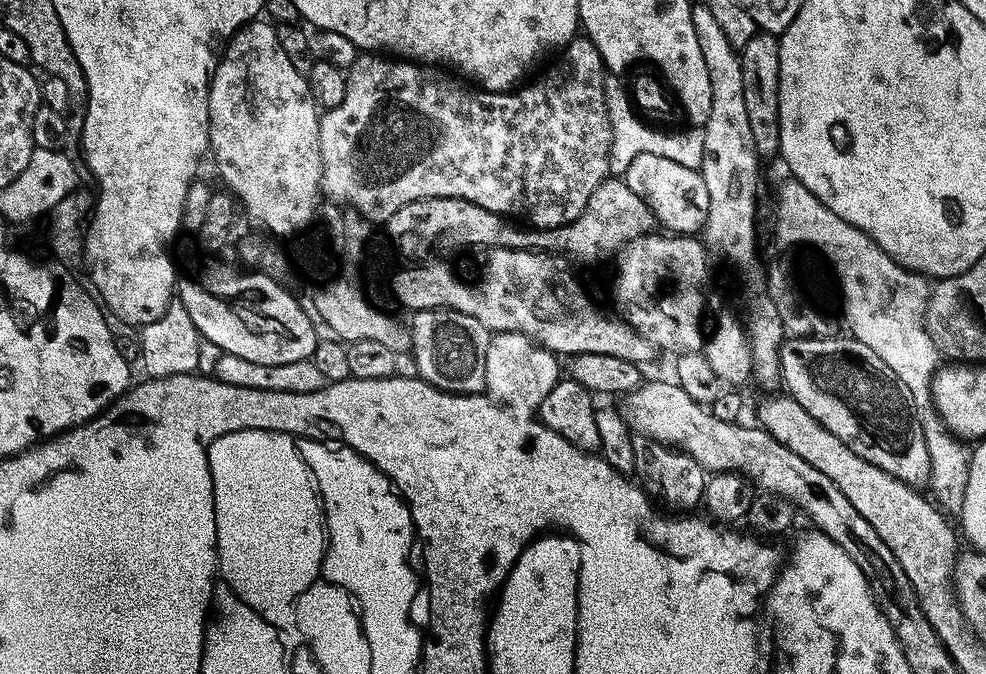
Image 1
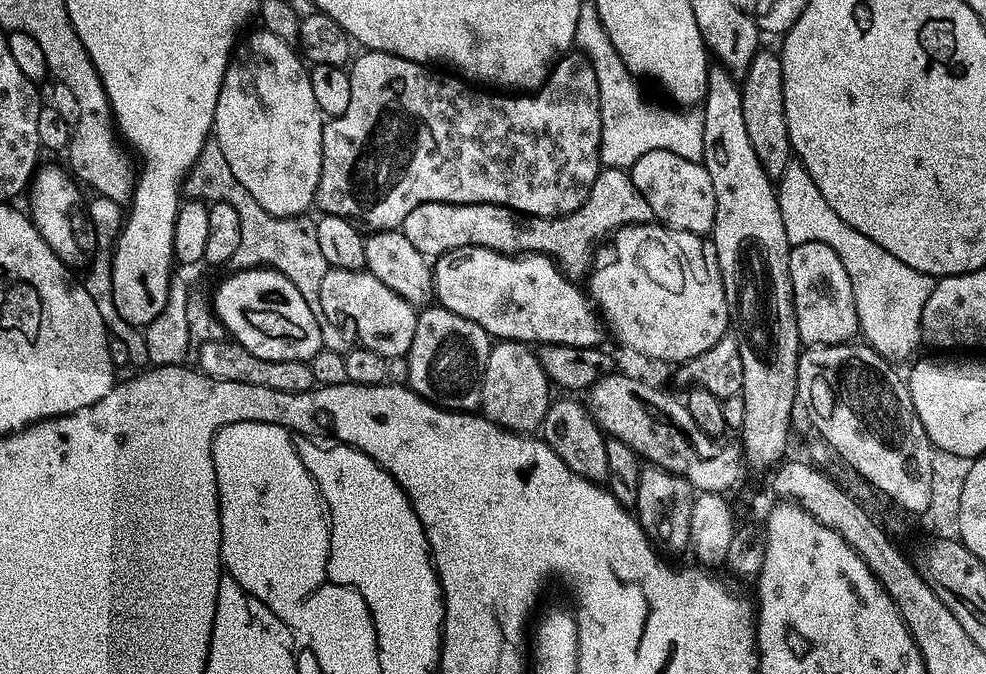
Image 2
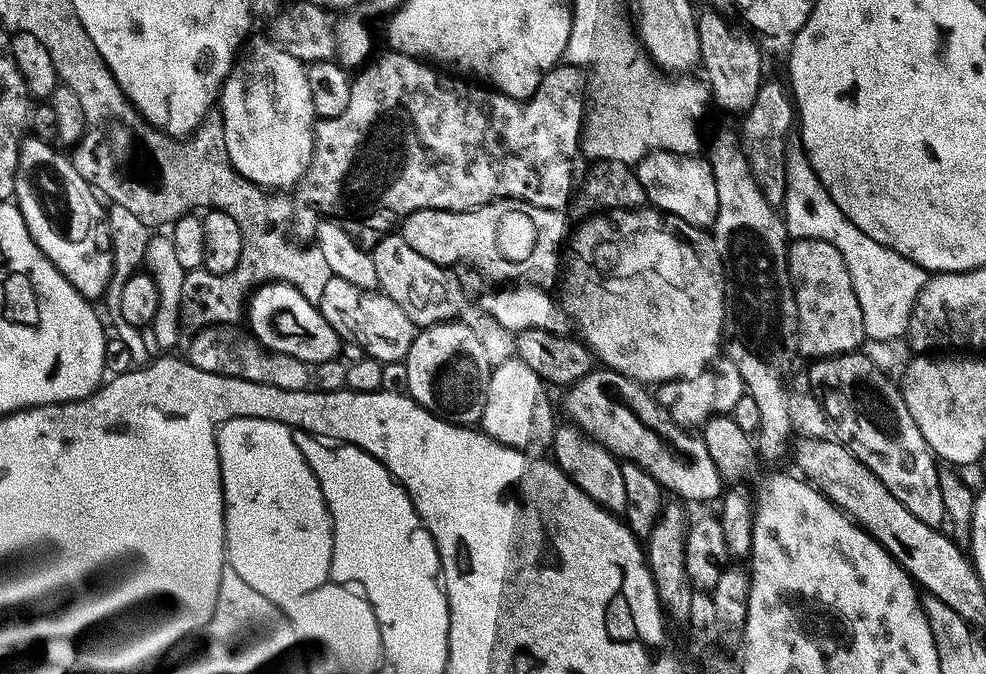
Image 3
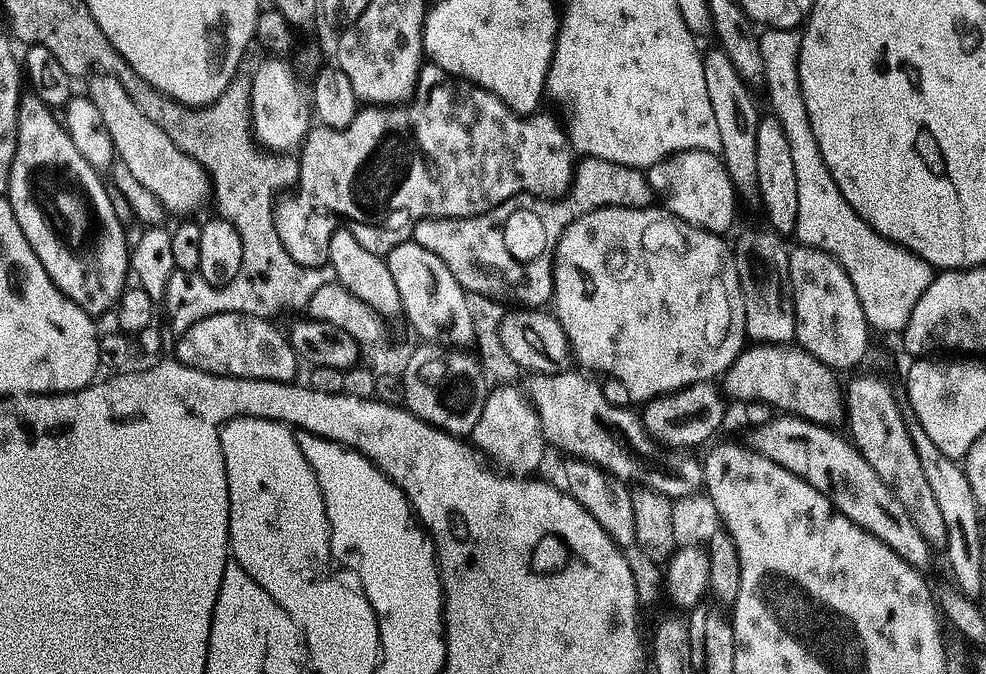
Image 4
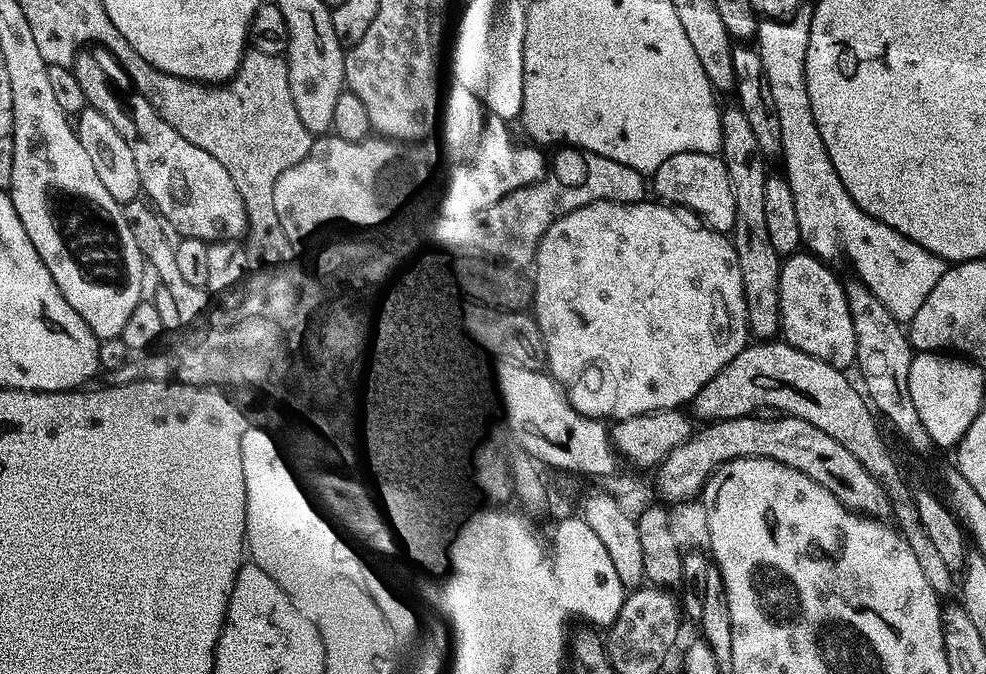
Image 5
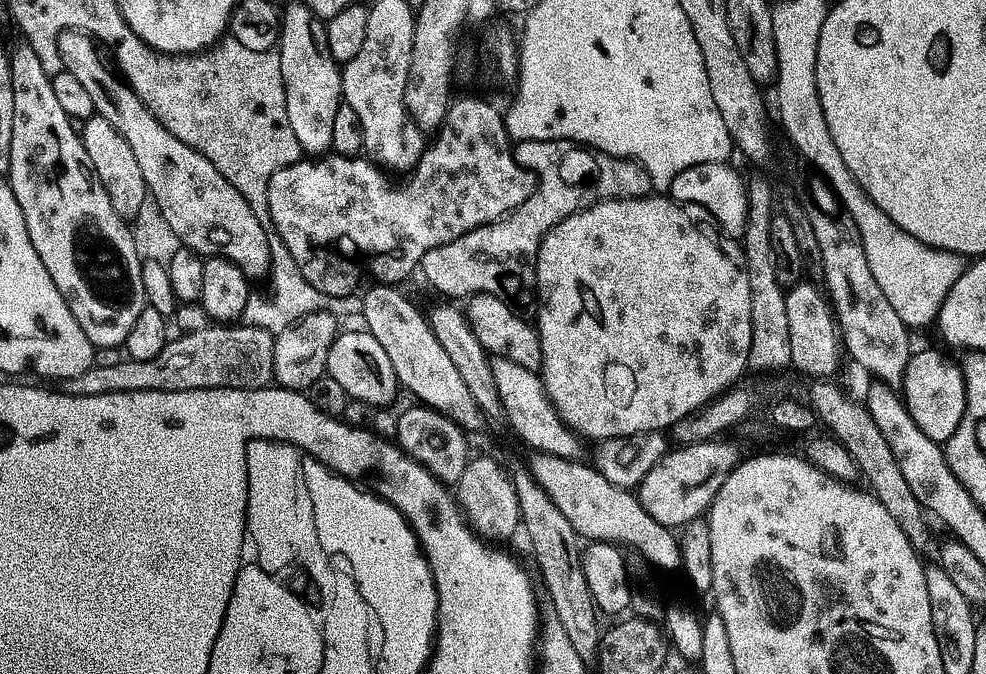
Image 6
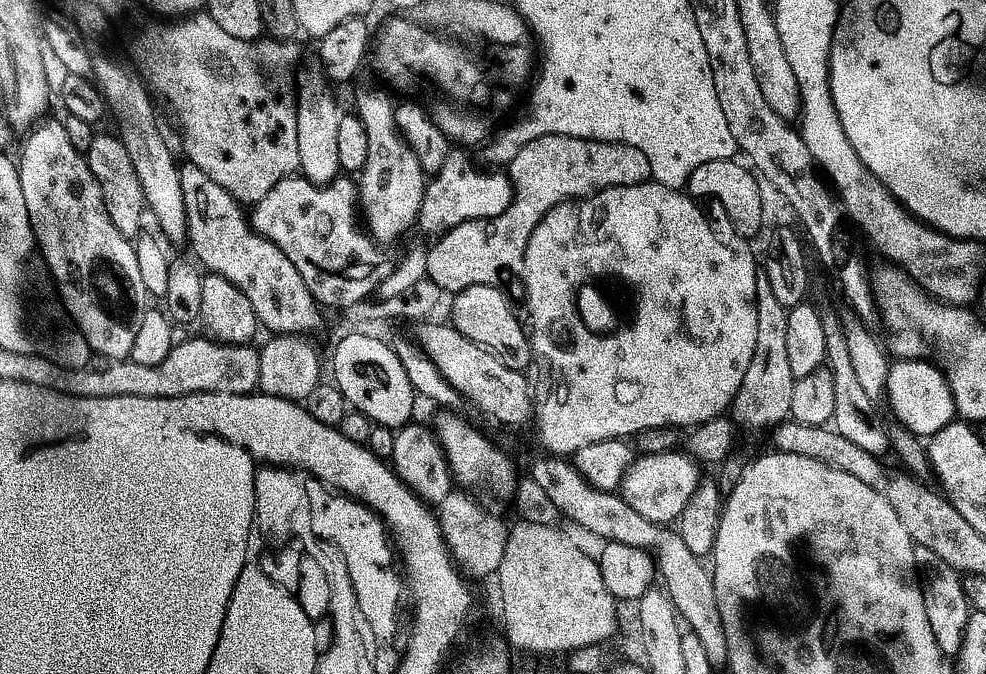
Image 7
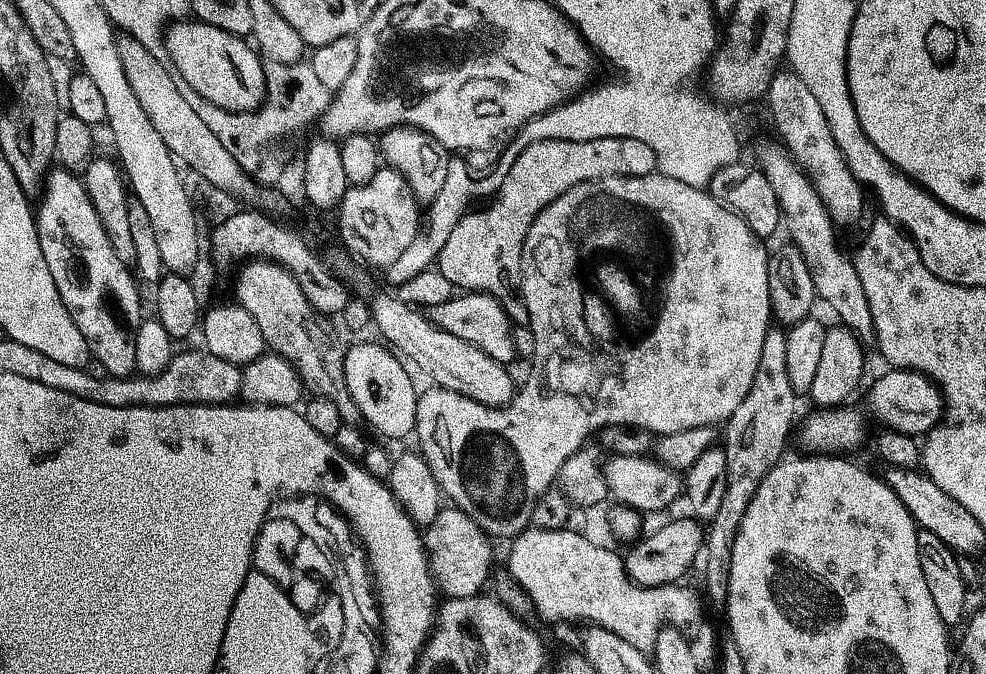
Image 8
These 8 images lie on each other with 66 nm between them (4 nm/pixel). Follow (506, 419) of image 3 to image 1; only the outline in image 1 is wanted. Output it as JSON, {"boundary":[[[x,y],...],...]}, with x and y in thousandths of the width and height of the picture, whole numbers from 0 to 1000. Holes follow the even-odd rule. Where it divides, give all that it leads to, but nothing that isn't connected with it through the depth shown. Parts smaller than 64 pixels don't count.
{"boundary":[[[524,493],[500,497],[493,525],[492,583],[496,592],[506,596],[519,611],[543,616],[570,561],[570,543],[568,546],[566,539],[568,537],[563,524],[539,504],[537,499]]]}

